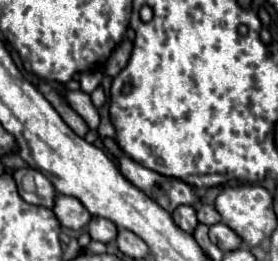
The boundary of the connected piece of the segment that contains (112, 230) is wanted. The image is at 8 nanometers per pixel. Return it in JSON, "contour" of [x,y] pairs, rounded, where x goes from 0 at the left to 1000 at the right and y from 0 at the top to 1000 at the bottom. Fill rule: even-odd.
{"contour":[[[327,831],[320,862],[313,862],[313,893],[327,900],[327,916],[342,923],[371,923],[371,931],[392,931],[421,908],[421,870],[392,847],[392,839],[371,839],[371,831]]]}

